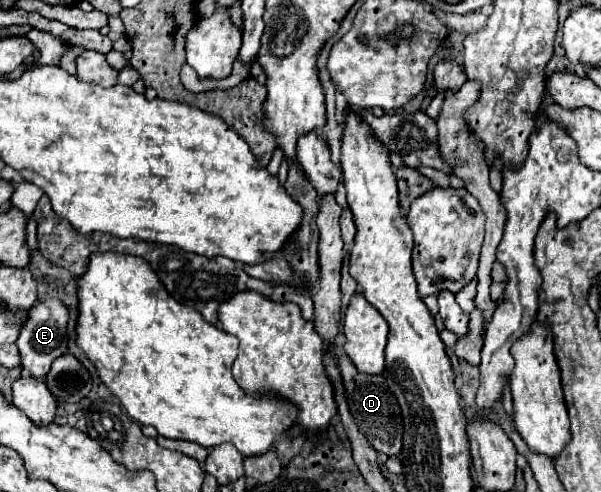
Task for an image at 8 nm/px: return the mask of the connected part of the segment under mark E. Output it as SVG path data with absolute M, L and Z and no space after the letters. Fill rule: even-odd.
M47 299L39 301L29 309L29 317L23 323L23 329L17 339L17 347L21 351L21 363L23 367L35 377L45 379L45 375L51 369L51 363L67 353L67 323L69 323L69 309L59 299Z

